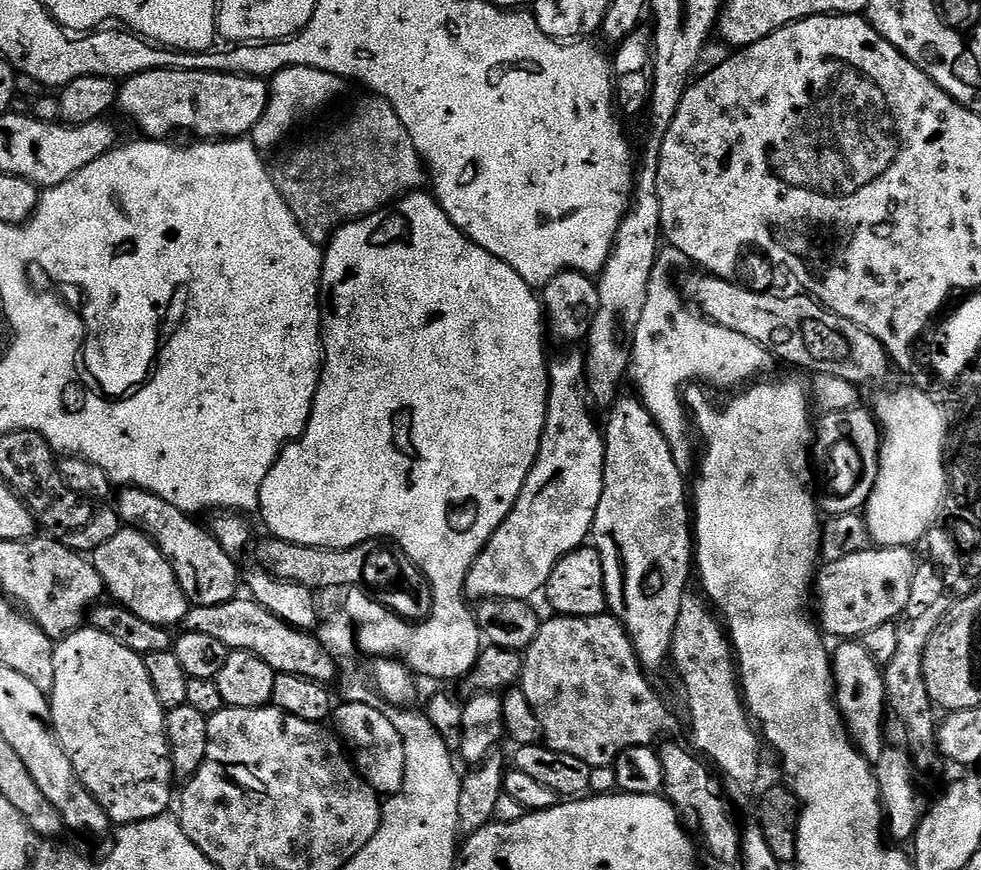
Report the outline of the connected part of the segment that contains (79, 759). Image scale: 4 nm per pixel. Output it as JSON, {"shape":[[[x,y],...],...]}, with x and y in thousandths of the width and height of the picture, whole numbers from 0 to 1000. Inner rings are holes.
{"shape":[[[83,720],[72,726],[55,744],[55,789],[51,797],[53,838],[61,849],[75,890],[92,908],[92,913],[108,931],[115,948],[136,947],[153,940],[161,940],[176,928],[175,872],[171,861],[171,845],[167,838],[169,816],[153,789],[153,775],[149,775],[147,754],[129,746],[112,729],[93,720]]]}

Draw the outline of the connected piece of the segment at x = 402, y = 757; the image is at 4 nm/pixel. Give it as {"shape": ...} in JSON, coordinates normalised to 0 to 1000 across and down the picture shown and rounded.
{"shape":[[[351,807],[348,810],[340,818],[341,840],[362,878],[363,886],[388,916],[404,914],[414,890],[414,862],[406,839],[402,839],[402,830],[398,830],[394,817],[376,809]]]}

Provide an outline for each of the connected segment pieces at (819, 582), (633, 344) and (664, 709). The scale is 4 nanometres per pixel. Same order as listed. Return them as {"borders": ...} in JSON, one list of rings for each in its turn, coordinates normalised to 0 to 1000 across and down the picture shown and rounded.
{"borders":[[[[886,628],[875,637],[865,637],[855,646],[843,646],[833,656],[830,668],[830,703],[834,709],[834,717],[845,732],[879,733],[891,720],[908,717],[920,705],[930,692],[930,670],[936,652],[936,644],[930,640],[931,631],[899,630]]],[[[679,280],[670,290],[667,310],[660,325],[659,348],[644,378],[646,391],[642,393],[642,434],[649,446],[649,456],[683,509],[691,540],[698,545],[704,544],[704,538],[706,541],[708,537],[709,516],[703,501],[705,487],[696,460],[696,446],[708,439],[750,446],[784,429],[781,426],[791,418],[787,406],[775,394],[732,375],[697,348],[696,339],[685,326],[685,315],[702,303],[699,292],[691,284]]],[[[564,707],[562,711],[551,716],[544,738],[533,751],[534,769],[528,787],[544,811],[544,821],[548,821],[554,854],[573,867],[593,871],[604,885],[620,885],[640,859],[668,856],[677,848],[672,846],[688,839],[689,823],[684,811],[661,783],[662,774],[653,768],[644,734],[627,708]]]]}

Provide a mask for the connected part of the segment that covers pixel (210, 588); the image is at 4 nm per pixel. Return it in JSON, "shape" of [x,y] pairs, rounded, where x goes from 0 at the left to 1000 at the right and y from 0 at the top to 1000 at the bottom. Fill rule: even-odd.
{"shape":[[[126,559],[121,562],[116,575],[118,590],[127,603],[134,605],[153,617],[163,630],[164,637],[173,646],[181,664],[181,674],[190,683],[193,695],[224,697],[226,692],[242,689],[241,675],[246,675],[247,662],[241,659],[236,639],[227,630],[225,622],[211,606],[199,602],[193,590],[173,582],[161,568],[148,561]],[[122,566],[122,571],[121,570]],[[224,624],[224,625],[223,625]]]}

